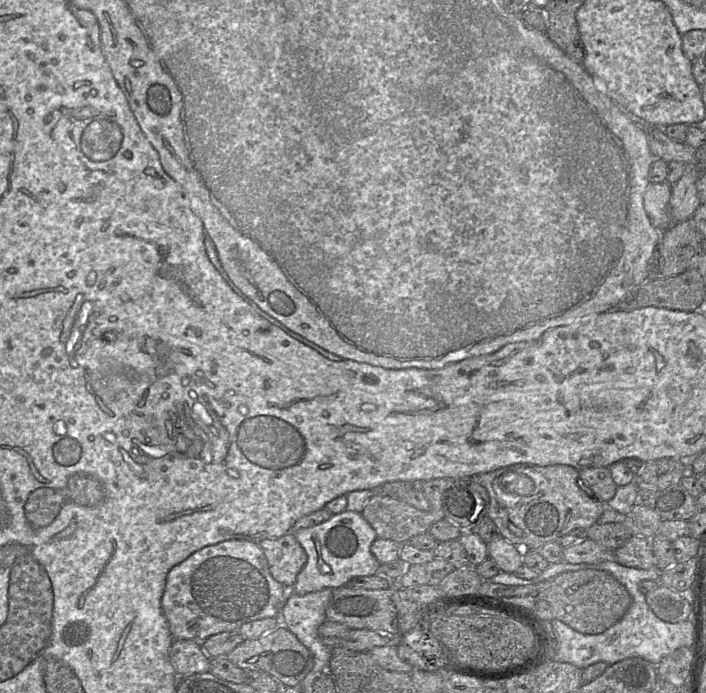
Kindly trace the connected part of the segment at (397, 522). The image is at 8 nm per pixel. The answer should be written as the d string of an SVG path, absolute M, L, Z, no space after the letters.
M445 478L423 482L423 493L430 503L428 511L419 510L402 499L395 499L380 491L368 499L361 514L375 530L377 538L407 543L413 536L427 532L432 524L444 518L442 496L448 487L449 479Z

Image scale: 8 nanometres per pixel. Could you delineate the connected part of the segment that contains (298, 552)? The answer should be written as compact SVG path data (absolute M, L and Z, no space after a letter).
M294 533L277 539L264 539L258 544L265 554L273 578L286 588L292 588L307 562L307 553Z

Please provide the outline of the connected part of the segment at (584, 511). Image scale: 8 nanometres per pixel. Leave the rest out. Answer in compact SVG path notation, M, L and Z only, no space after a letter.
M515 464L470 478L486 489L489 497L486 516L496 524L501 537L522 550L536 550L545 543L559 542L563 536L574 529L587 529L597 523L605 509L606 503L595 497L594 492L582 483L579 471L569 465L529 466Z

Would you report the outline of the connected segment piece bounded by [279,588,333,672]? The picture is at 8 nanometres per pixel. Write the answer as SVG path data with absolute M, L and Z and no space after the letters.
M332 588L305 595L287 593L279 614L281 624L312 653L314 665L311 671L326 672L331 658L332 648L321 641L318 629L326 621L326 608L332 596Z

